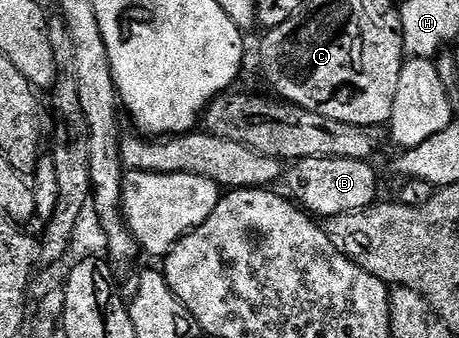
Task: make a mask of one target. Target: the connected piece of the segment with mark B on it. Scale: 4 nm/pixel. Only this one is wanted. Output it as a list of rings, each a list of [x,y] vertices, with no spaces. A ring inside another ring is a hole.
[[[305,157],[302,161],[292,162],[284,174],[284,184],[289,184],[288,196],[302,209],[308,211],[314,218],[328,219],[344,213],[354,213],[365,209],[378,200],[377,173],[369,161],[347,159],[346,157]]]

